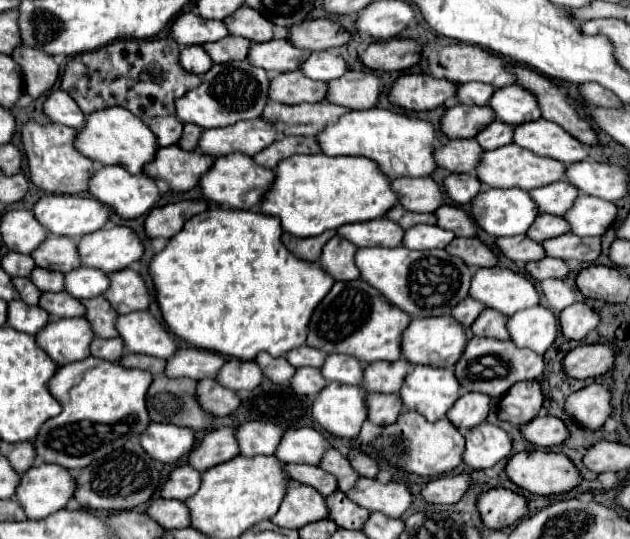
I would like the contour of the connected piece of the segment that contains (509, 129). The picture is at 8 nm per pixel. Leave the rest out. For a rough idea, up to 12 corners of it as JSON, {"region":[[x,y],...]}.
{"region":[[494,120],[476,140],[484,150],[510,144],[514,126]]}

